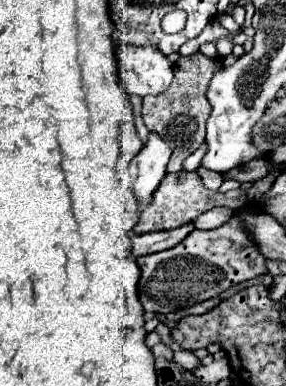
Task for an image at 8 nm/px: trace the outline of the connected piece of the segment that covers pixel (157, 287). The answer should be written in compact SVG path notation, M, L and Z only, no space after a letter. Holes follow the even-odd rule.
M234 214L232 220L214 230L194 230L182 244L138 258L142 270L138 292L144 310L148 312L176 312L186 306L210 300L224 294L228 288L268 274L266 256L252 244L250 232L242 228L242 220ZM206 248L222 248L222 252L206 252ZM242 268L242 270L240 270Z

